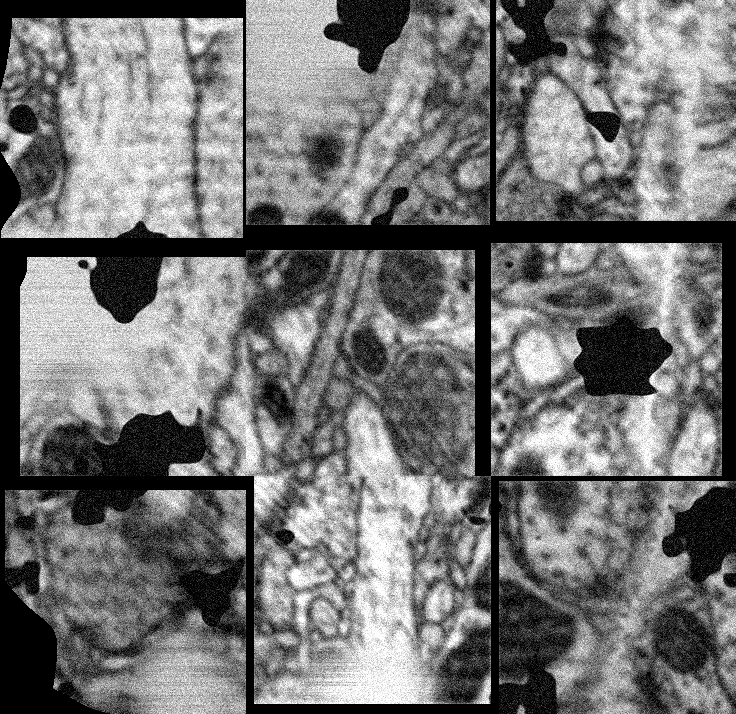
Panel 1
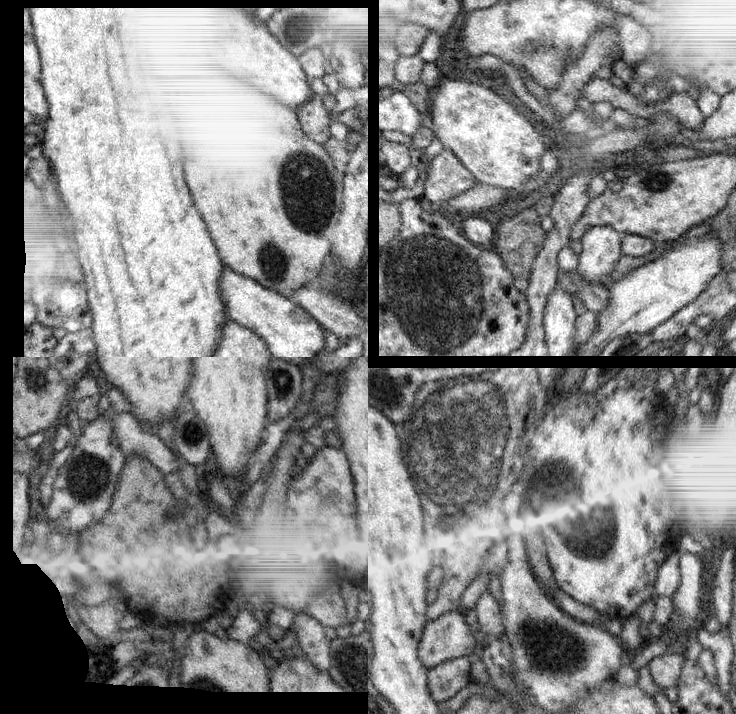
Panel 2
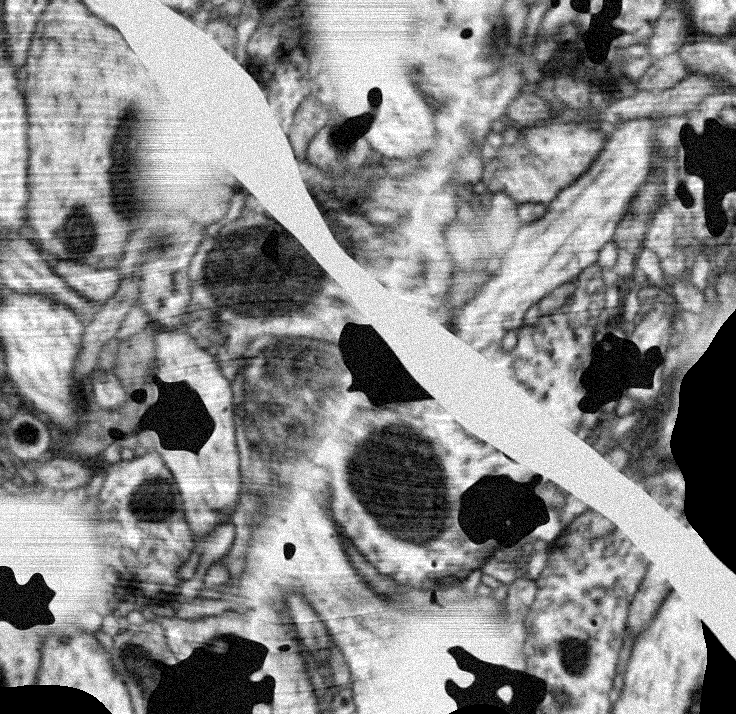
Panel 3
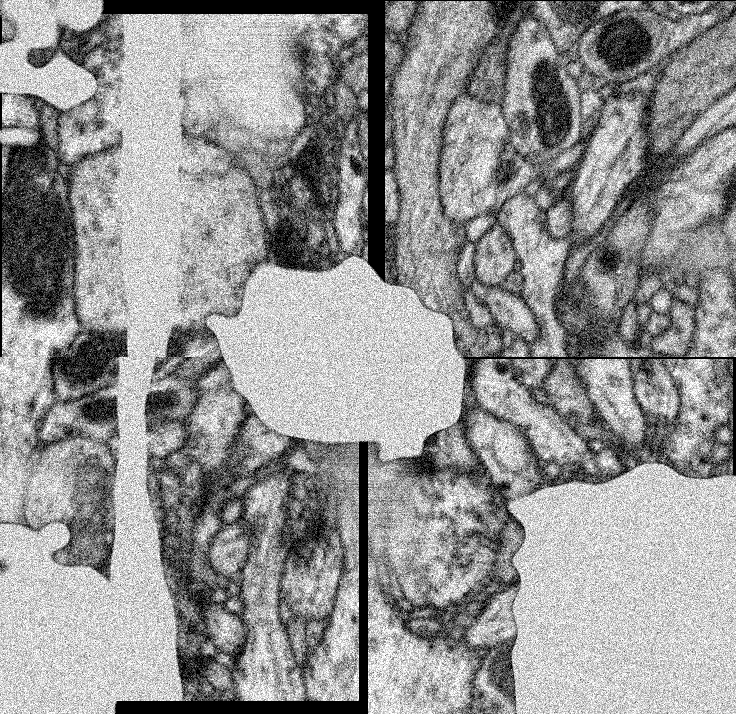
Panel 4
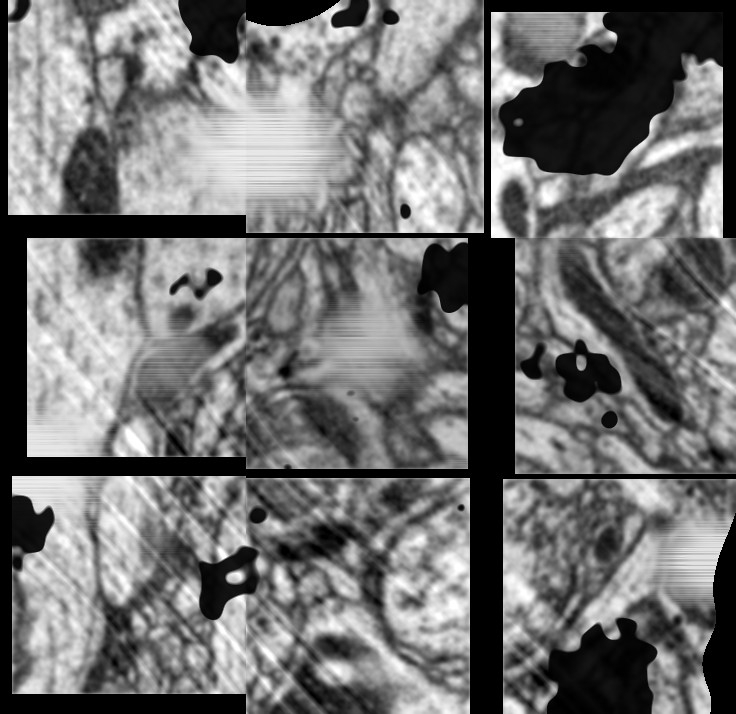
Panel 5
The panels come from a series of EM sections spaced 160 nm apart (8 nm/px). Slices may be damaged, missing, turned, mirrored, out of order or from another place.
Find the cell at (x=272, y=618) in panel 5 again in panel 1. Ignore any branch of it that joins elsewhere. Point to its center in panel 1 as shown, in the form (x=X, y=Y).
(x=440, y=601)

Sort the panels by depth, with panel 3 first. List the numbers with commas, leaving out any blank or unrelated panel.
3, 2, 1, 5, 4

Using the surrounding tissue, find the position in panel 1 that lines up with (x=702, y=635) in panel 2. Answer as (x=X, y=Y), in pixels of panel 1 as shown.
(x=677, y=585)

